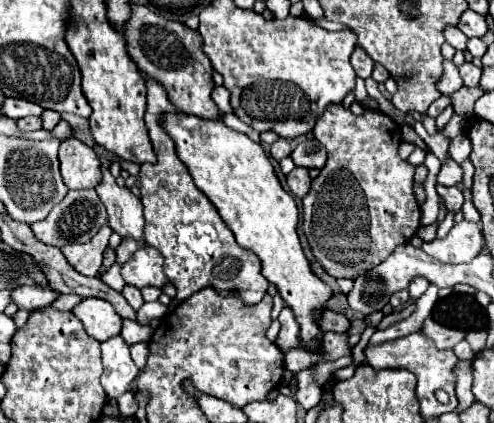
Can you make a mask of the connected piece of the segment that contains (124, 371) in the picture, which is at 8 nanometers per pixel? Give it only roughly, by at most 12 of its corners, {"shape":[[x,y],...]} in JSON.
{"shape":[[119,337],[101,343],[101,385],[121,397],[137,367]]}

